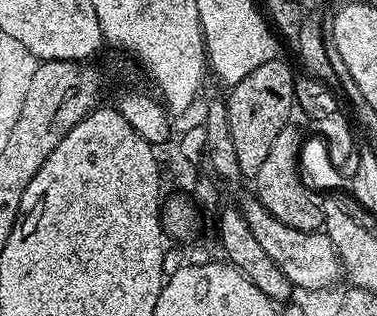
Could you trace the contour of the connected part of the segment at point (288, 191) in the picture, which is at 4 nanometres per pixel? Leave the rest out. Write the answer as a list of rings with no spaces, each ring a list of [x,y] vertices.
[[[288,125],[280,129],[276,137],[276,142],[272,144],[272,150],[264,160],[264,165],[260,165],[260,173],[252,176],[252,183],[256,190],[256,197],[284,225],[292,225],[292,229],[301,231],[317,231],[324,223],[324,206],[318,200],[319,192],[310,186],[303,178],[299,166],[299,155],[302,152],[304,135],[294,128],[294,125]]]

